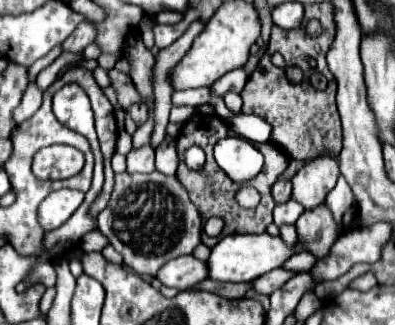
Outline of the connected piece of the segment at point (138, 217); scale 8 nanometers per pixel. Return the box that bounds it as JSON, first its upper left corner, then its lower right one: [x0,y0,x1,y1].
[98,170,202,276]

